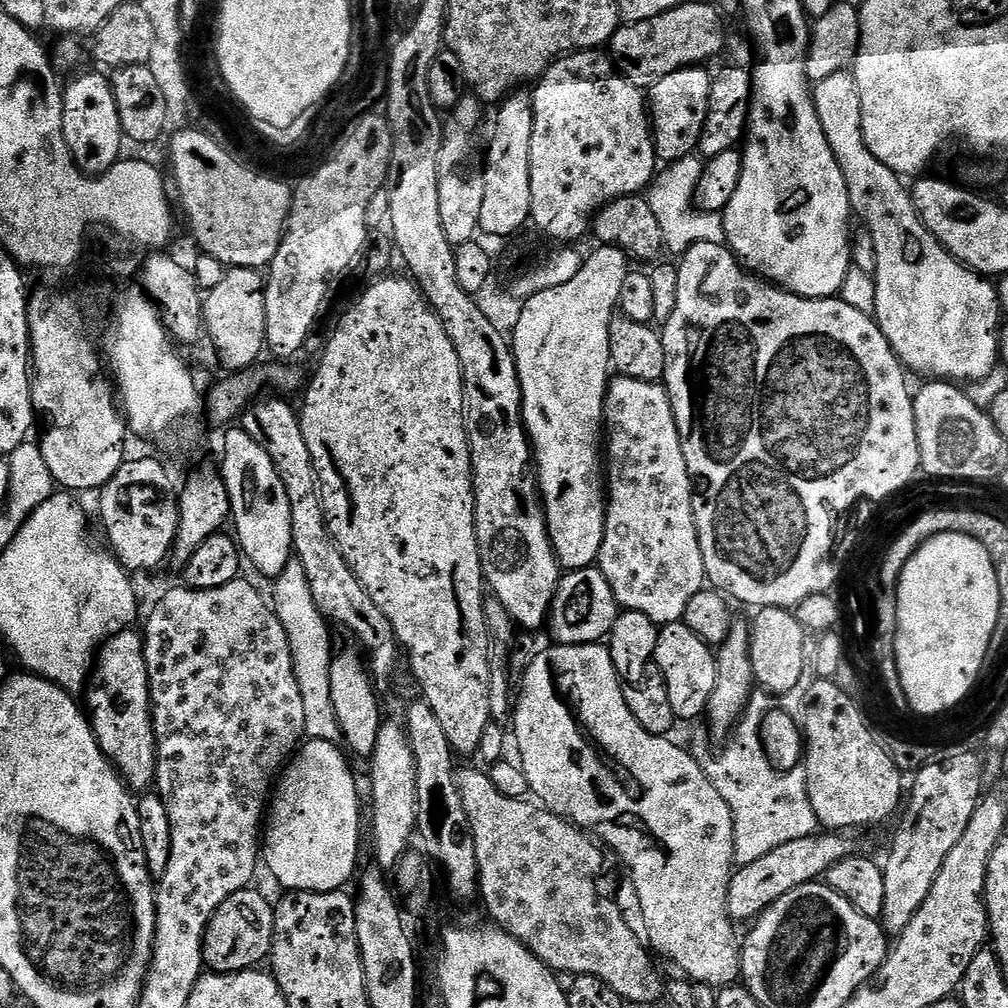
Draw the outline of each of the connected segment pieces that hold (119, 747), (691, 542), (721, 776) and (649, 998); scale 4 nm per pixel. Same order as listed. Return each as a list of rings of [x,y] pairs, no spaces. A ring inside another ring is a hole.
[[[125,630],[104,641],[90,672],[90,679],[86,684],[87,692],[92,732],[104,755],[133,793],[147,793],[153,787],[156,778],[156,735],[152,729],[152,706],[148,699],[148,671],[144,657],[144,641],[139,631]]]
[[[617,375],[608,385],[608,393],[604,399],[604,423],[606,425],[606,511],[604,513],[604,537],[600,547],[598,567],[600,573],[610,582],[610,590],[614,590],[614,598],[621,609],[646,614],[658,626],[674,624],[684,619],[684,611],[694,598],[705,587],[706,577],[700,543],[696,538],[696,523],[692,521],[692,476],[686,470],[684,442],[682,433],[676,428],[676,419],[672,414],[672,404],[668,401],[668,389],[663,383],[642,382],[638,378],[626,378]]]
[[[753,697],[737,720],[737,724],[728,734],[720,755],[710,754],[701,759],[703,772],[714,790],[725,799],[730,807],[731,818],[734,820],[735,854],[733,861],[744,867],[758,861],[770,850],[786,842],[797,841],[800,838],[813,836],[819,829],[817,816],[810,806],[805,783],[798,780],[792,792],[784,800],[782,814],[782,798],[774,788],[775,771],[767,759],[761,742],[761,722],[766,713],[760,699]]]
[[[457,767],[454,775],[468,819],[468,829],[474,838],[474,854],[480,871],[479,899],[484,900],[485,910],[496,919],[493,921],[515,940],[521,940],[547,968],[557,974],[569,972],[572,978],[598,978],[629,1005],[652,1004],[659,996],[661,999],[666,992],[665,981],[660,981],[641,933],[637,929],[636,933],[628,925],[623,910],[612,897],[612,884],[608,881],[612,868],[604,857],[605,849],[585,829],[577,828],[572,821],[549,808],[528,798],[506,798],[492,784],[487,771],[476,768]]]

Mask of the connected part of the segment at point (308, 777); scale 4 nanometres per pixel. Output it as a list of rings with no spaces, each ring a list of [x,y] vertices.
[[[309,739],[301,743],[271,793],[270,807],[266,812],[266,827],[262,832],[262,860],[263,863],[264,860],[268,863],[273,878],[284,890],[335,892],[343,889],[344,883],[352,875],[357,875],[362,801],[355,793],[353,771],[348,770],[343,756],[336,749],[338,748],[328,741]]]

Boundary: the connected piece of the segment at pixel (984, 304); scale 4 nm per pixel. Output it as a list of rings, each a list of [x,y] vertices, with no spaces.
[[[847,71],[819,81],[814,88],[814,103],[826,142],[846,178],[855,219],[868,227],[868,236],[872,239],[872,256],[876,259],[876,325],[909,373],[928,376],[924,378],[932,382],[971,382],[986,378],[986,374],[998,367],[998,329],[1002,324],[1000,300],[996,297],[993,281],[964,267],[936,241],[918,218],[905,181],[890,170],[890,166],[878,162],[878,158],[870,154],[862,134],[858,86]]]

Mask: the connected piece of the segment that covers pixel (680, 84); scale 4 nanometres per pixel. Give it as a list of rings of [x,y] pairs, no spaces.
[[[704,66],[679,68],[674,74],[666,74],[666,78],[651,85],[650,131],[652,142],[656,146],[656,155],[661,161],[681,160],[682,157],[693,155],[697,151],[713,81],[706,69]]]

